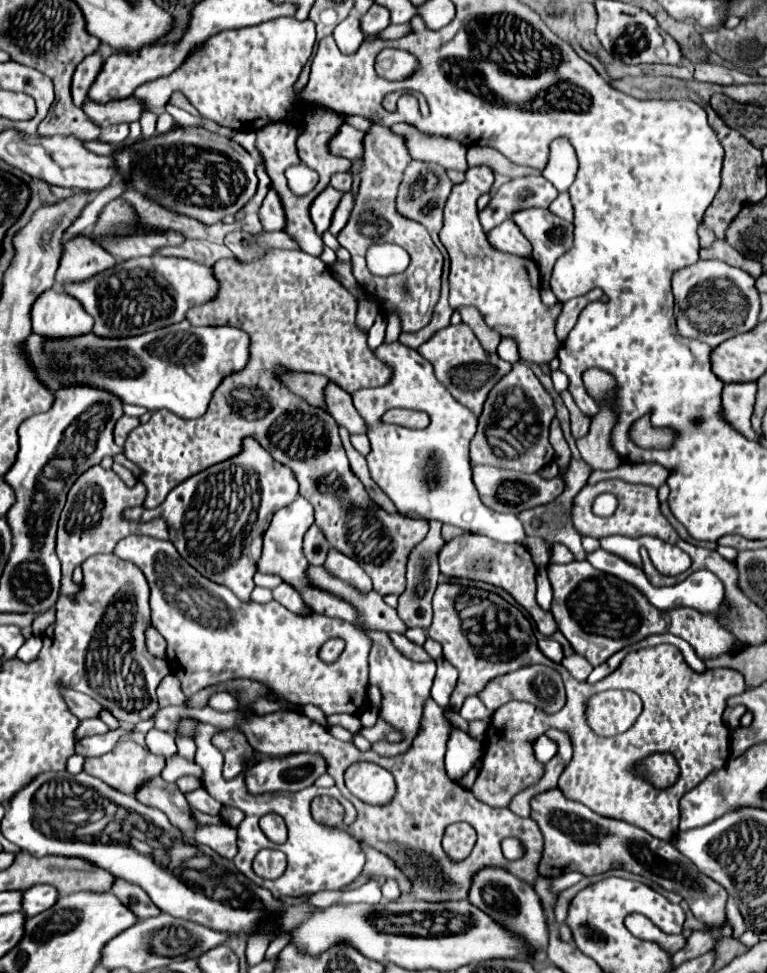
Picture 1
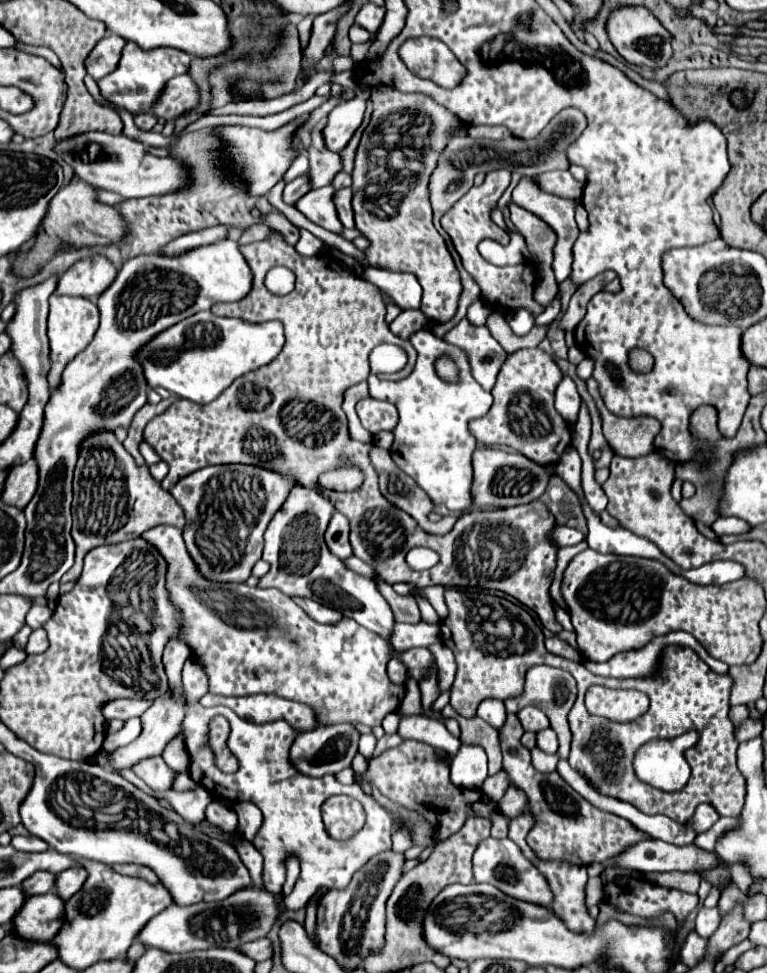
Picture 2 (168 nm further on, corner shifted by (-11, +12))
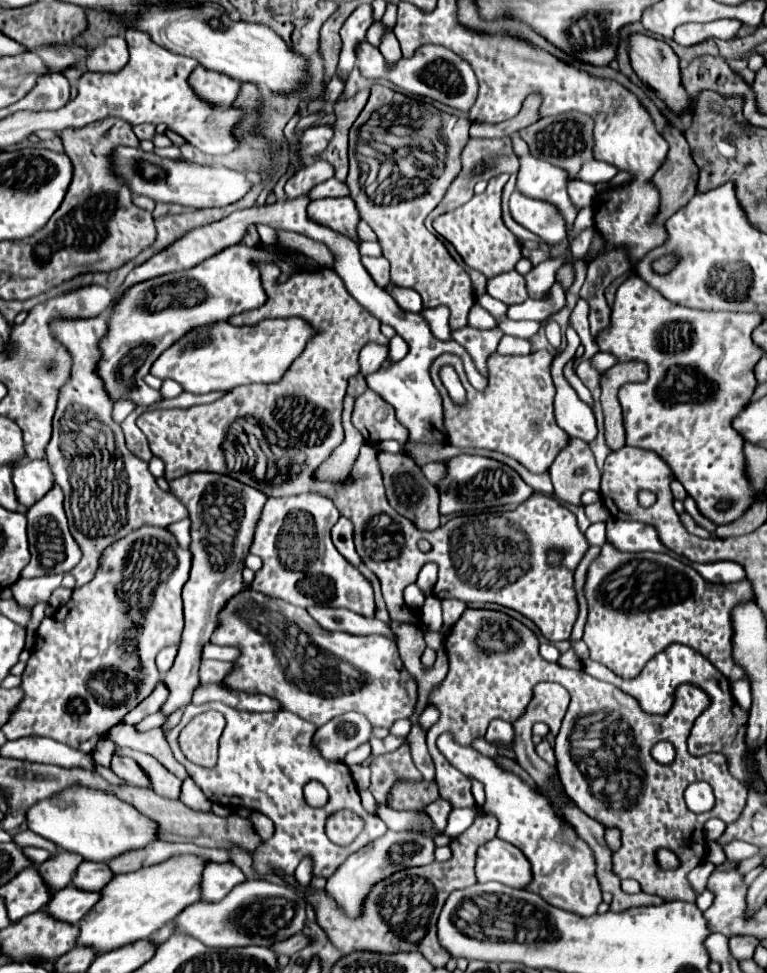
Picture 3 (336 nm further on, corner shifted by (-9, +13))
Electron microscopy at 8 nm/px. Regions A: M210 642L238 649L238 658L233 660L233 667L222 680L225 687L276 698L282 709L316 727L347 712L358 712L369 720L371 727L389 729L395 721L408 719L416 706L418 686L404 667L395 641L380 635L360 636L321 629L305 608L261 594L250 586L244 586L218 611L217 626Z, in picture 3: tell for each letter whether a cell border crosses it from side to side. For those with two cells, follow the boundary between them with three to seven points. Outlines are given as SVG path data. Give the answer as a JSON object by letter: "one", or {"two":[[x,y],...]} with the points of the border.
{"A":"one"}

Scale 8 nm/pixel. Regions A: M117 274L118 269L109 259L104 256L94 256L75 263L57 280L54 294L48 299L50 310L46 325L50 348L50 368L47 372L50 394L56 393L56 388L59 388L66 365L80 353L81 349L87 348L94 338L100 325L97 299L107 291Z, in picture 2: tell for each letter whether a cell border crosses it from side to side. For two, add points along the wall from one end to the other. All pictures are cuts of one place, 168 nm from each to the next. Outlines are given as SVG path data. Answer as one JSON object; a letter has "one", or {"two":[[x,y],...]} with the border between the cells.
{"A":{"two":[[53,294],[82,296],[95,302]]}}

